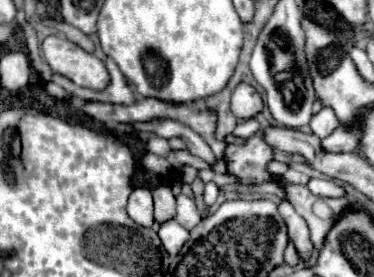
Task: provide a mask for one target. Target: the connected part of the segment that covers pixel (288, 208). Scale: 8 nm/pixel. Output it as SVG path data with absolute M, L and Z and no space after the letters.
M280 199L278 211L280 211L280 215L282 215L282 219L284 219L286 227L288 227L288 235L292 237L292 241L294 241L294 245L296 245L296 249L298 249L298 255L306 259L306 257L310 255L312 247L314 247L312 241L310 241L308 225L306 225L304 219L294 211L292 203L288 203L286 199Z

